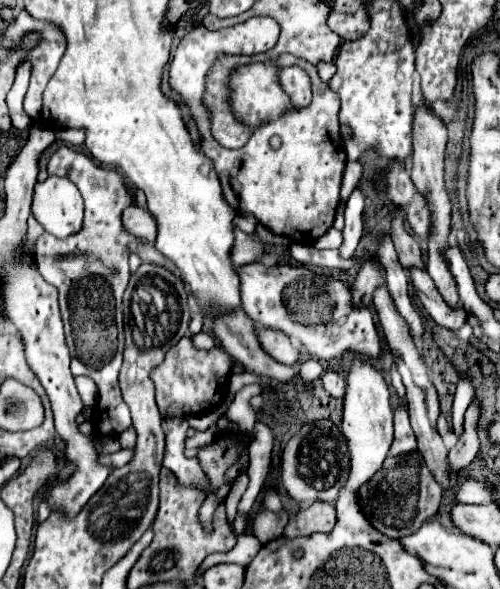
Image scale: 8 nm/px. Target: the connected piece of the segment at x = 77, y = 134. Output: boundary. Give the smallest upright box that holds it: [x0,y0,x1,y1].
[56,128,86,146]

